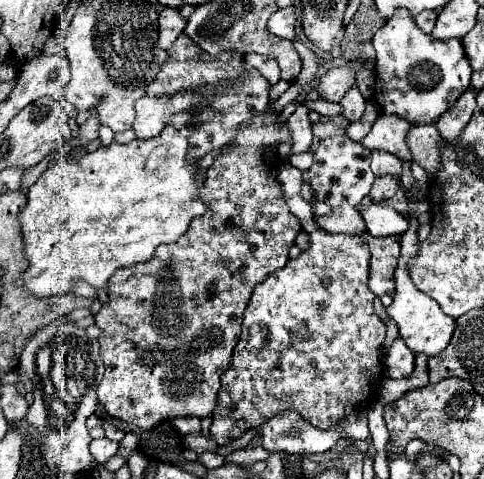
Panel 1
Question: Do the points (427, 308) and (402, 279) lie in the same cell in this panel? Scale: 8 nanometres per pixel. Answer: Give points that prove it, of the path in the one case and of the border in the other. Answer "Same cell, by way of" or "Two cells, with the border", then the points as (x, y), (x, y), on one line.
Same cell, by way of (411, 296)

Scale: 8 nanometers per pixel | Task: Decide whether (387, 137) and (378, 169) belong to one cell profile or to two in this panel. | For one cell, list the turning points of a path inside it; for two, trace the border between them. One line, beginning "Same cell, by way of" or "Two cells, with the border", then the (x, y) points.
Two cells, with the border (372, 150), (381, 150), (382, 152), (392, 153), (395, 157), (398, 157), (402, 160)

